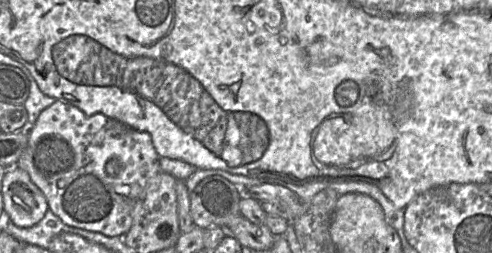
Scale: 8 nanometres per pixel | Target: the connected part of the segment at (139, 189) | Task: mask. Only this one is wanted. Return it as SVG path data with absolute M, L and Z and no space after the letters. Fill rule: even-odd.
M57 100L38 116L16 167L29 174L46 197L49 210L63 223L108 237L118 237L131 228L132 212L145 198L147 182L161 172L159 158L149 133L135 130L101 113L86 115L76 106ZM112 158L120 162L117 176L110 176L105 170L106 163Z

